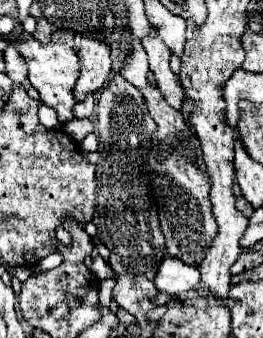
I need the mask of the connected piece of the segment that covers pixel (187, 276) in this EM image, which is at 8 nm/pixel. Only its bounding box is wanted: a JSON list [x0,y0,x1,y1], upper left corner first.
[154,255,200,295]

